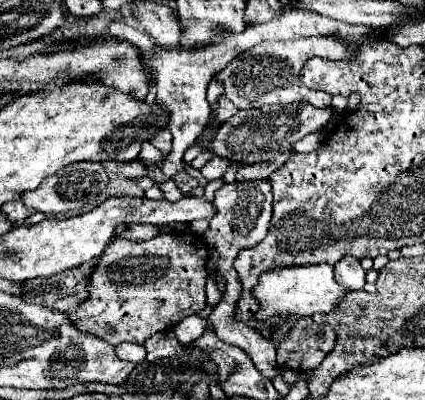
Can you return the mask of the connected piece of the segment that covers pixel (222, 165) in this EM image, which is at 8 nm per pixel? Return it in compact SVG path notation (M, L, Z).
M214 156L212 160L208 160L208 164L204 164L204 168L200 170L202 176L206 180L218 180L224 176L224 172L230 168L232 162L228 162L226 158L220 158L220 156Z

